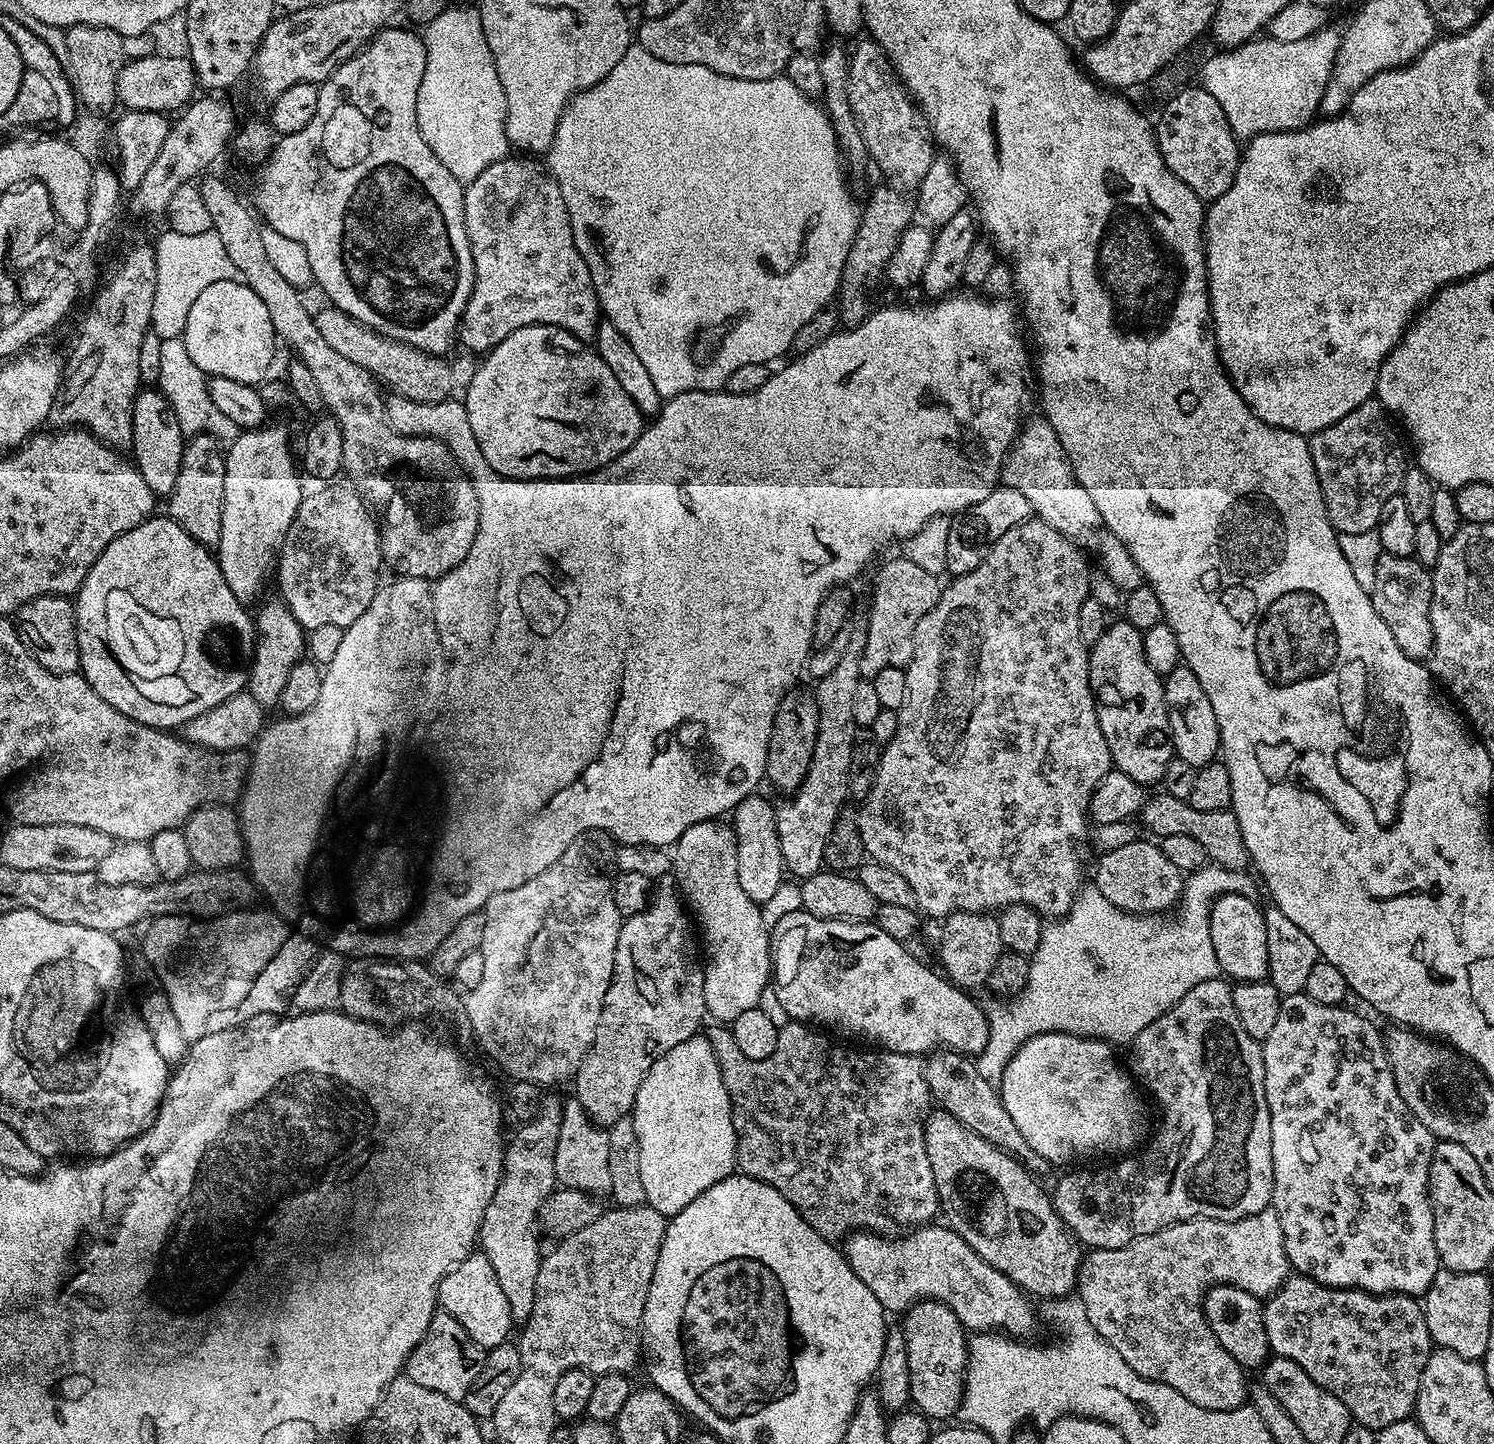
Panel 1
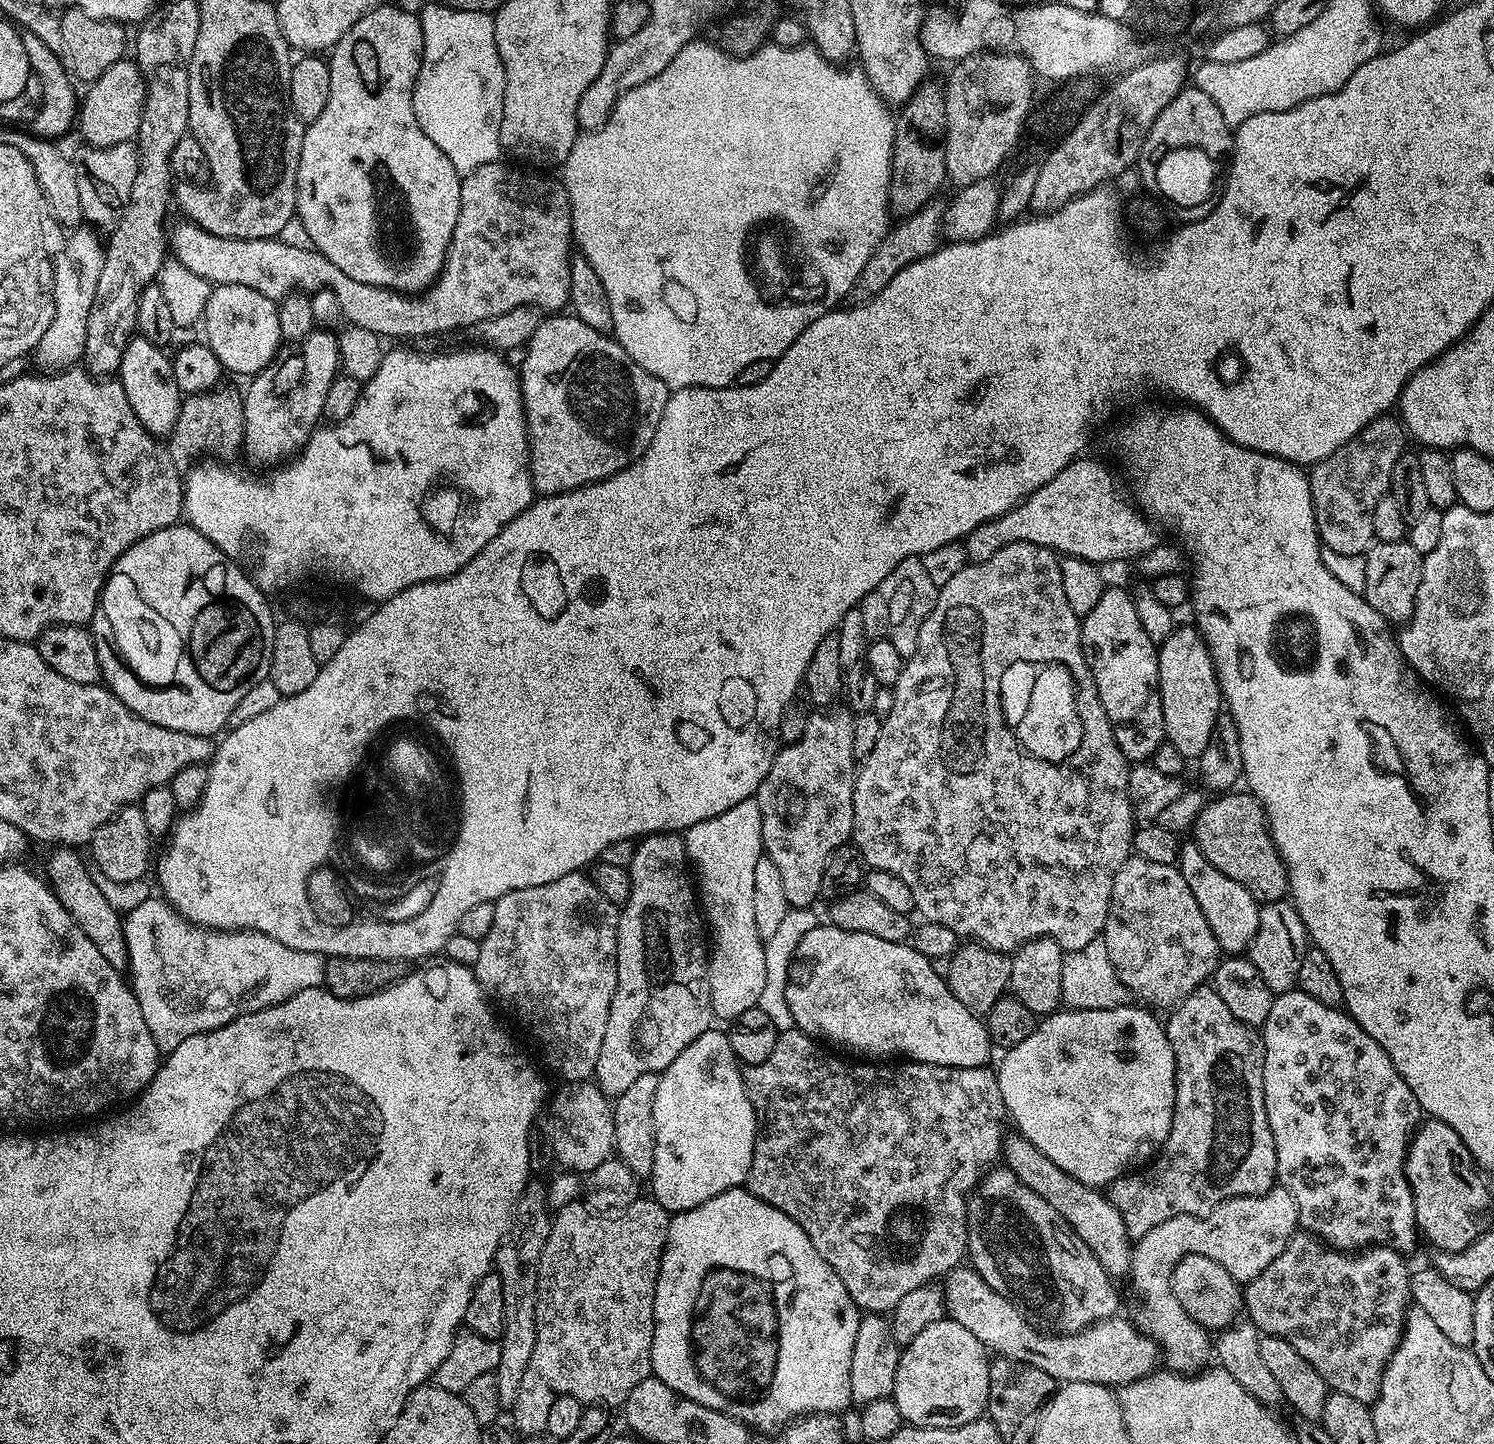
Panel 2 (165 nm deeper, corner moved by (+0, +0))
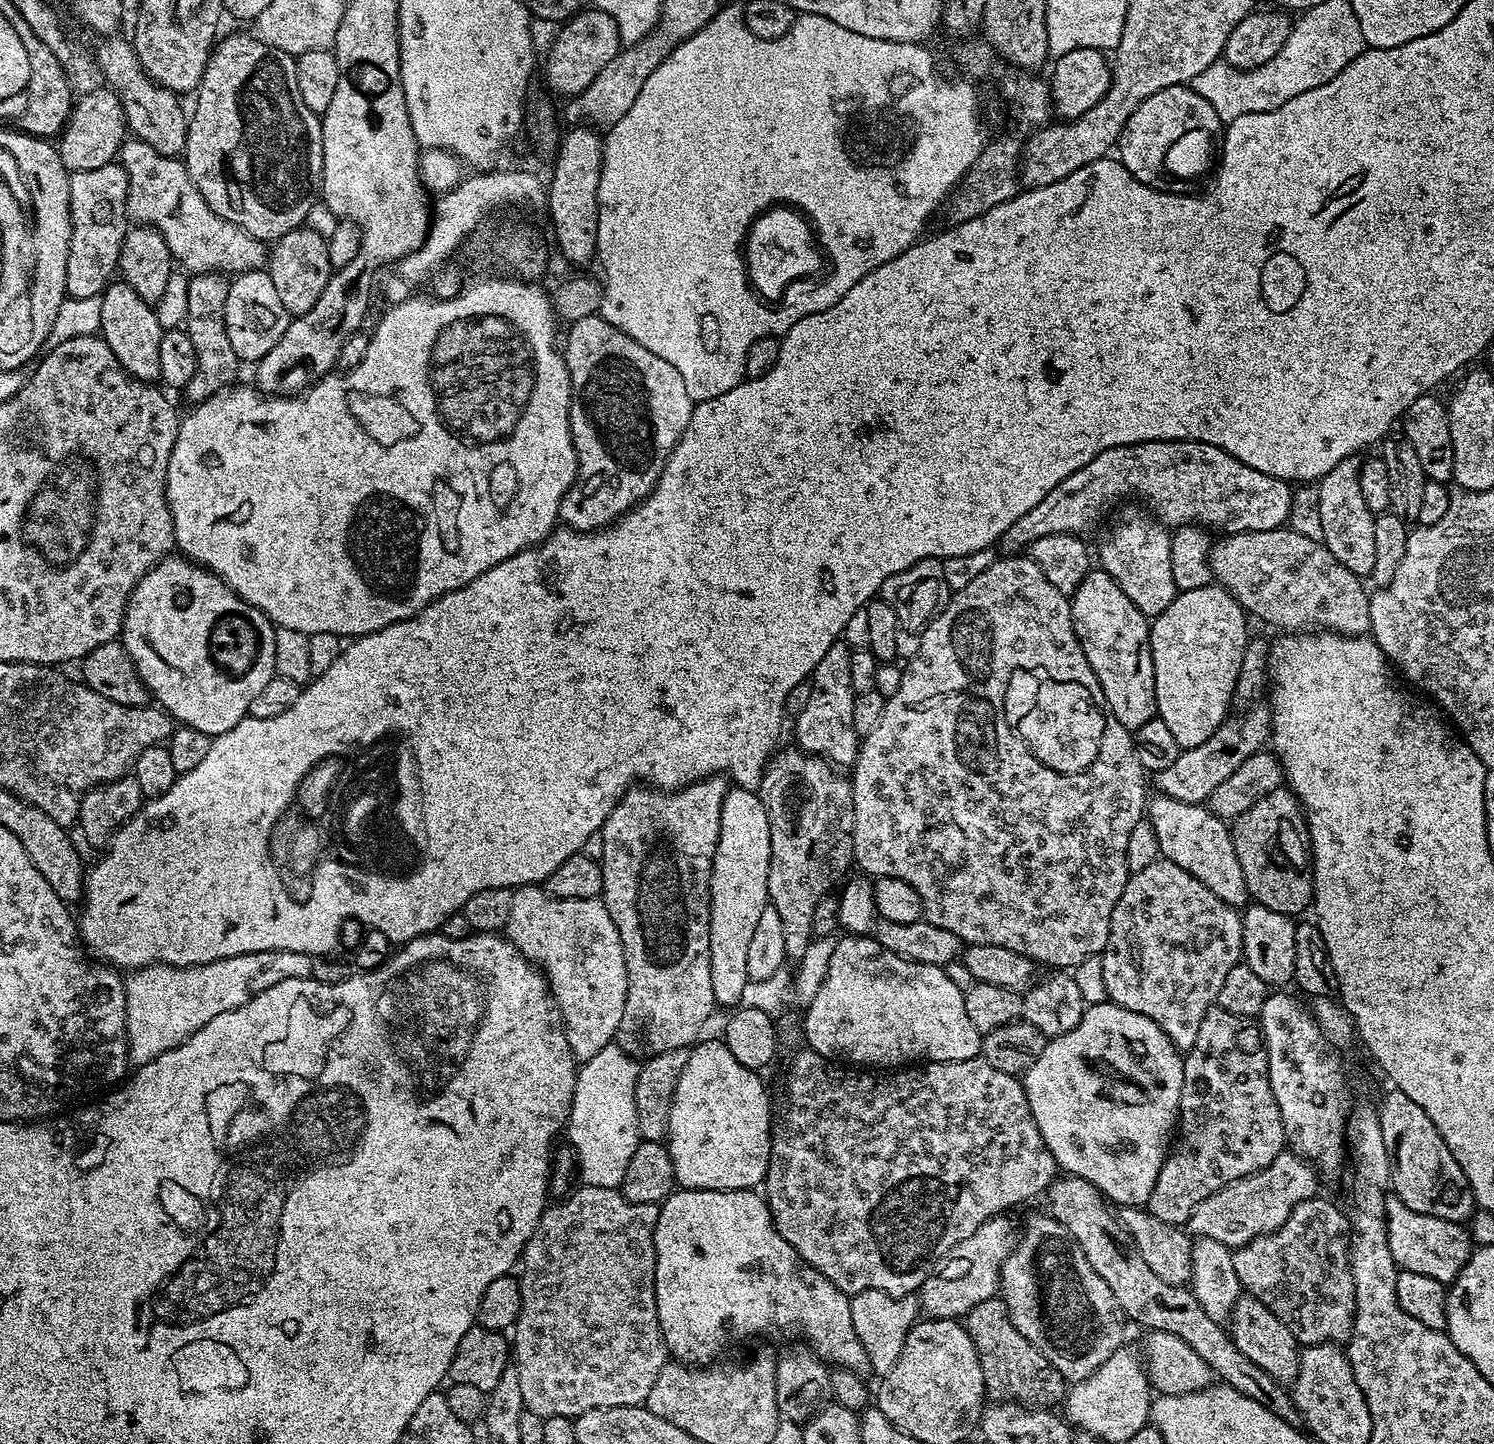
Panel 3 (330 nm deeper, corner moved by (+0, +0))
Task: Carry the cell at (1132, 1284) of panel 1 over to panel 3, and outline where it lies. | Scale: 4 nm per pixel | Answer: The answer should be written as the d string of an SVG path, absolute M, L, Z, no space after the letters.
M1291 1150L1280 1152L1278 1158L1274 1158L1274 1162L1270 1162L1270 1166L1266 1166L1260 1172L1250 1174L1246 1178L1238 1178L1227 1184L1222 1190L1210 1194L1210 1198L1198 1202L1194 1214L1190 1214L1188 1219L1187 1231L1193 1237L1214 1238L1214 1242L1222 1242L1222 1246L1233 1250L1238 1249L1254 1238L1277 1232L1286 1222L1286 1218L1290 1218L1294 1206L1313 1199L1317 1195L1316 1176L1318 1177L1317 1169L1309 1164L1303 1156L1298 1156Z

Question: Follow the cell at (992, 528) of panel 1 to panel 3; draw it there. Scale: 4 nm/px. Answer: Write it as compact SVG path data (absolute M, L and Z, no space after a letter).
M1143 440L1137 444L1102 450L1102 454L1086 462L1082 470L1074 470L1070 478L1058 482L1058 486L1054 486L1054 490L1050 490L1050 494L1034 506L1034 510L1022 514L1022 518L1018 518L1018 522L1014 522L1014 526L1000 536L998 548L1004 554L1020 554L1038 538L1046 538L1046 534L1085 534L1099 522L1100 515L1115 500L1124 500L1128 495L1145 500L1151 515L1165 526L1194 524L1208 530L1217 528L1220 534L1274 530L1288 524L1293 491L1289 481L1262 474L1262 470L1254 470L1254 466L1238 462L1238 458L1226 454L1226 450L1218 450L1218 446L1193 440Z

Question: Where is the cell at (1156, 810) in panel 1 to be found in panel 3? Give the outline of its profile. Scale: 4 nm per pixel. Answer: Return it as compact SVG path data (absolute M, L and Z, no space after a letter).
M1281 786L1262 802L1254 802L1246 814L1231 825L1234 854L1238 854L1238 866L1242 866L1242 878L1246 878L1246 890L1255 903L1266 906L1266 910L1278 910L1278 914L1286 914L1293 918L1299 917L1299 912L1309 911L1312 899L1312 858L1308 843L1308 826L1306 813L1300 806L1300 800L1291 788Z

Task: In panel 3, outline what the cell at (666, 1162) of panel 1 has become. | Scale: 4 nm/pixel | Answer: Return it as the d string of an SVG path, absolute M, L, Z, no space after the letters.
M704 1038L692 1045L674 1090L666 1141L668 1153L674 1162L676 1183L680 1188L729 1192L739 1188L752 1190L763 1185L772 1153L774 1114L772 1118L768 1092L760 1076L759 1071L742 1066L742 1062L730 1054L723 1039Z

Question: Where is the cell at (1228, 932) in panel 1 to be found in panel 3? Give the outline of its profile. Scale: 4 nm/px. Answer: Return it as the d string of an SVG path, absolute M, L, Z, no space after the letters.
M1159 794L1153 797L1146 804L1146 819L1150 826L1154 826L1161 857L1174 862L1174 866L1182 866L1186 874L1198 878L1202 886L1207 886L1231 908L1243 909L1250 897L1246 890L1246 878L1242 878L1242 866L1238 866L1238 854L1234 854L1229 825L1219 820L1204 804L1178 802L1178 798Z

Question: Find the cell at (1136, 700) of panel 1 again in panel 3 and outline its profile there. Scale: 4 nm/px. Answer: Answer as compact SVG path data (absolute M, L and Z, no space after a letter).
M1102 570L1090 571L1086 574L1086 578L1082 578L1082 584L1070 598L1070 603L1074 634L1082 646L1082 654L1086 654L1086 662L1090 662L1090 670L1094 670L1094 674L1098 678L1098 686L1102 686L1102 694L1106 698L1114 718L1118 718L1118 722L1122 722L1122 726L1131 733L1136 732L1138 726L1157 719L1154 658L1148 637L1149 617L1143 616L1138 610L1138 606L1134 606L1134 602L1130 602L1130 598L1126 598L1126 594L1122 594L1122 586L1118 586L1118 582L1114 582L1114 578L1110 578L1110 574L1106 574Z

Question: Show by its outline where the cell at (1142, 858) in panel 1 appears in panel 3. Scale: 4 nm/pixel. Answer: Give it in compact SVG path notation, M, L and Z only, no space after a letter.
M1166 859L1155 860L1146 866L1146 870L1138 870L1131 873L1122 890L1122 898L1118 898L1118 906L1114 906L1114 914L1110 918L1110 934L1108 941L1100 956L1102 962L1102 982L1106 982L1106 994L1108 1000L1113 1004L1122 1006L1126 1010L1134 1010L1138 1014L1146 1014L1150 1022L1154 1022L1166 1034L1173 1046L1178 1050L1187 1050L1194 1046L1194 1038L1198 1038L1198 1029L1202 1026L1202 1018L1216 1004L1218 990L1222 990L1222 981L1225 980L1226 974L1234 970L1234 966L1241 963L1244 943L1242 942L1242 922L1240 921L1241 913L1237 909L1231 908L1222 898L1216 897L1207 886L1202 886L1198 878L1186 874L1182 866L1174 866L1174 862Z

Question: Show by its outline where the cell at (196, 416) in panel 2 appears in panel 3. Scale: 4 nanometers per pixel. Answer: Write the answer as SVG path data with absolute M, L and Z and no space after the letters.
M202 272L193 275L188 281L186 316L183 329L187 332L194 354L198 358L198 366L194 370L194 378L182 389L182 396L189 400L189 405L200 404L206 398L231 388L240 376L242 361L234 354L234 346L230 346L230 338L226 335L226 294L229 281L215 272Z

